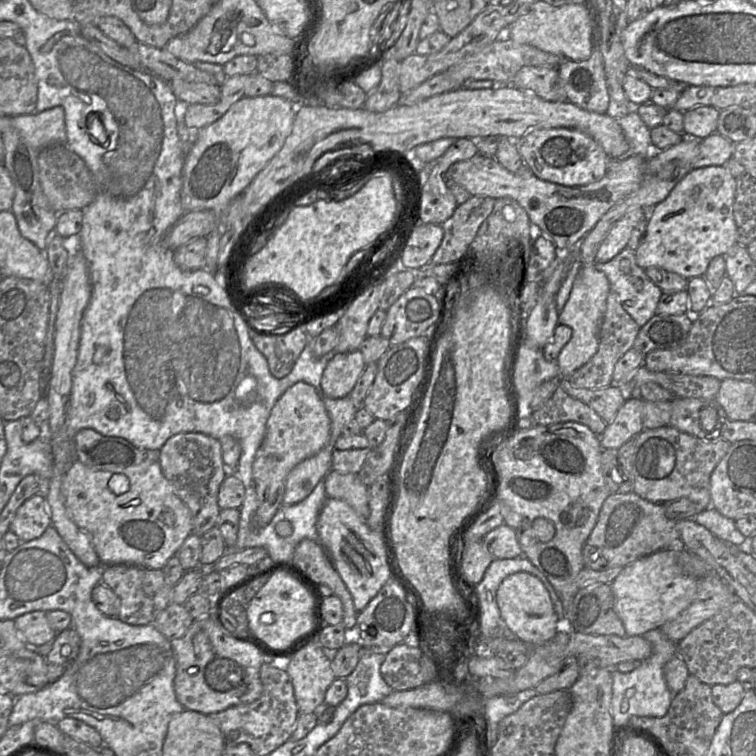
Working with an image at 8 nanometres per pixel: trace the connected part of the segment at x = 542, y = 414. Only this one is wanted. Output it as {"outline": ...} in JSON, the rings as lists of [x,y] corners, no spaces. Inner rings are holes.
{"outline":[[[558,386],[541,407],[531,414],[533,425],[547,426],[563,422],[575,422],[587,426],[594,434],[601,435],[607,424],[588,405],[568,395]]]}

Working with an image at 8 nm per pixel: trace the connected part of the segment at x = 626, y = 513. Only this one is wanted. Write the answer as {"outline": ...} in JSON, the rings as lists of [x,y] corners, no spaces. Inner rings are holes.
{"outline":[[[635,492],[610,494],[604,501],[596,525],[584,543],[584,568],[603,571],[612,567],[625,567],[637,559],[659,550],[685,548],[676,521],[667,518],[664,504],[652,503]]]}

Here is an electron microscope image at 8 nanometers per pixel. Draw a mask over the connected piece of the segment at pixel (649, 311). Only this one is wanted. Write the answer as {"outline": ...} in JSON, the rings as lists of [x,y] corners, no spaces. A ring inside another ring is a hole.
{"outline":[[[626,247],[610,261],[596,262],[595,267],[606,275],[611,289],[618,296],[618,301],[640,327],[657,314],[658,302],[663,291],[646,275],[645,269],[636,263],[636,252],[634,250]],[[623,259],[630,263],[629,273],[623,272],[620,268]],[[630,276],[636,276],[643,281],[641,291],[635,288]]]}

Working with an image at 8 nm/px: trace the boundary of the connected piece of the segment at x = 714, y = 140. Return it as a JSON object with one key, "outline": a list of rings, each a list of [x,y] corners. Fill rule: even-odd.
{"outline":[[[715,132],[702,139],[699,153],[693,160],[693,169],[707,166],[722,166],[732,158],[734,143]]]}

